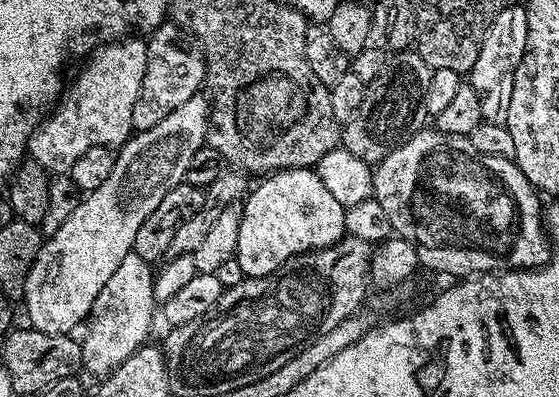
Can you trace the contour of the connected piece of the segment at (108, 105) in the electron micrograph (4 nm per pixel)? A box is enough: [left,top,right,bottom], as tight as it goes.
[27,38,148,174]

